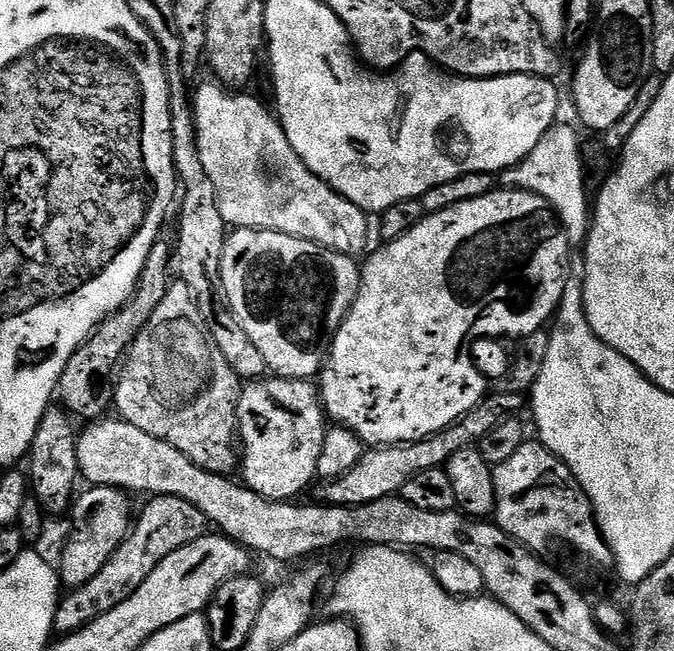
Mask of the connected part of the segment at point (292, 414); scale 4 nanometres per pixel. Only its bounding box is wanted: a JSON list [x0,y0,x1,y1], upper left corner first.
[236,378,326,501]

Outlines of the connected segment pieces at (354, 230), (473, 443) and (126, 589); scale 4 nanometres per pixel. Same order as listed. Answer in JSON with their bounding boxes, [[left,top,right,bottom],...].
[[191,78,369,257],[319,391,526,508],[57,496,210,633]]

